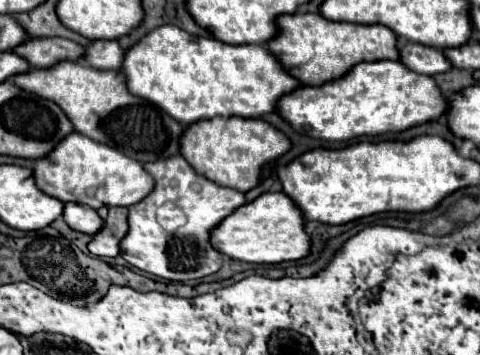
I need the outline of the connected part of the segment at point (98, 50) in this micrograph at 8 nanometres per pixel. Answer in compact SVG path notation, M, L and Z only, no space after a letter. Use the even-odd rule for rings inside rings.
M93 41L87 47L87 63L95 69L121 69L125 59L125 49L119 47L117 41Z

